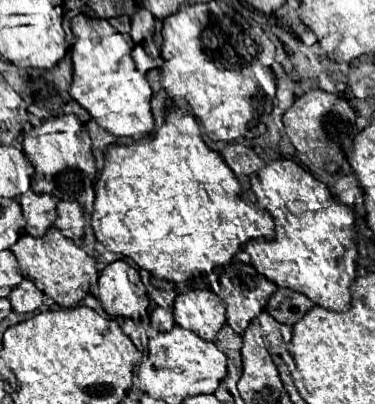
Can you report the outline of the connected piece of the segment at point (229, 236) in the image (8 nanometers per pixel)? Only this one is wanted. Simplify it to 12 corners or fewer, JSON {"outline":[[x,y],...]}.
{"outline":[[185,111],[109,145],[93,231],[181,283],[273,239]]}

